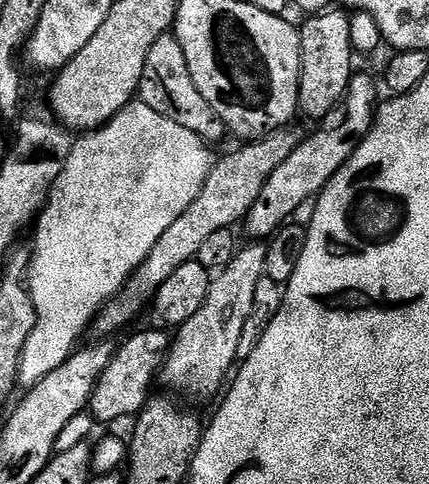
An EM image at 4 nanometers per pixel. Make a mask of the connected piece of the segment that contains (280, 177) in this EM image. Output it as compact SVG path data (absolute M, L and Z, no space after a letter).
M352 74L343 101L329 112L318 124L319 131L308 139L300 138L288 155L269 173L253 209L249 209L245 220L247 239L267 241L294 216L301 201L318 196L330 179L345 165L353 148L371 129L371 120L375 118L377 98L375 83L367 75Z

